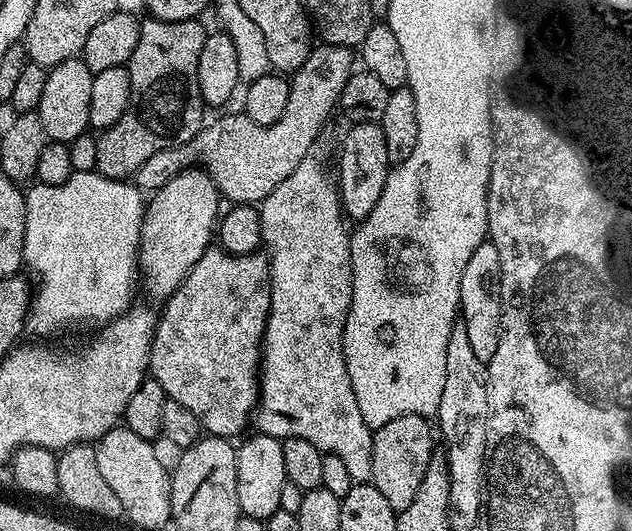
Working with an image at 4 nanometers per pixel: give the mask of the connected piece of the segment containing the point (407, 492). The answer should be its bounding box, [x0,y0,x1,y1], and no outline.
[370,415,434,513]

